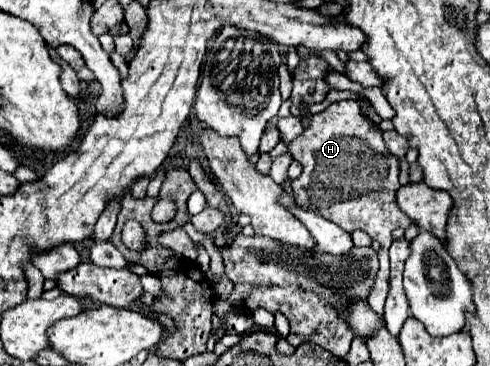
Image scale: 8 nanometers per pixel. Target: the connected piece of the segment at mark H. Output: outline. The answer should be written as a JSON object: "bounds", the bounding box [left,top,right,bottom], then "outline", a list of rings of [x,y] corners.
{"bounds":[289,100,413,314],"outline":[[[357,100],[333,102],[319,114],[305,110],[303,118],[307,120],[303,134],[289,144],[289,154],[303,166],[303,174],[291,182],[297,204],[335,222],[347,232],[363,230],[379,242],[379,272],[367,302],[373,304],[377,314],[383,314],[389,291],[391,232],[395,228],[407,230],[413,224],[395,204],[395,190],[401,186],[397,178],[399,160],[385,148],[381,132],[373,130],[361,116]]]}

